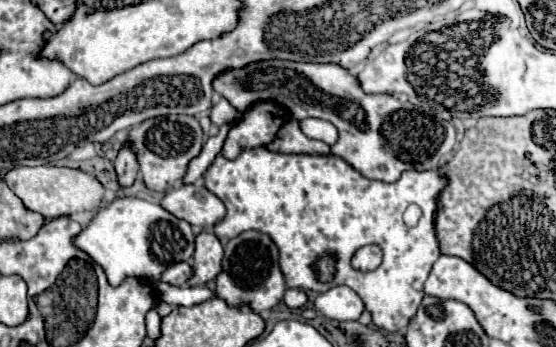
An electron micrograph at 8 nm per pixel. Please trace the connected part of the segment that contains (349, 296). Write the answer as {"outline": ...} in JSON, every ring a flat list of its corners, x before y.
{"outline":[[334,286,320,294,314,302,316,310,332,320,358,320,364,312,364,302,348,286]]}

